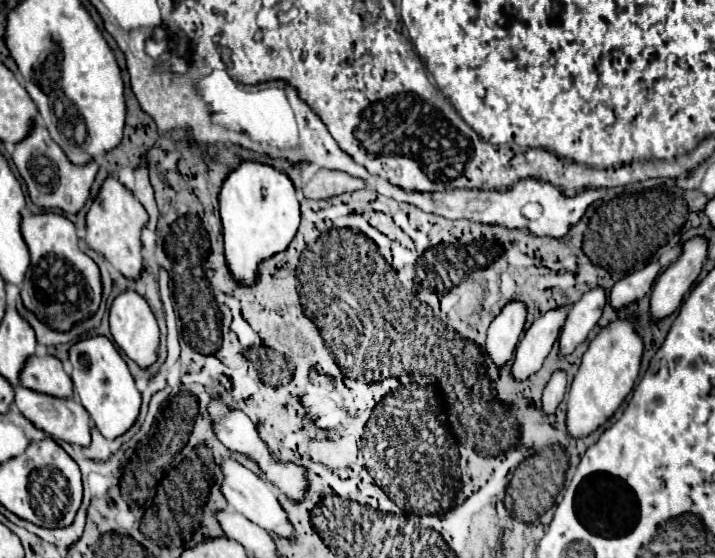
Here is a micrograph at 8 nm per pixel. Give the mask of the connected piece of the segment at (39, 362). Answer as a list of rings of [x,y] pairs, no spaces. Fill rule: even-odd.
[[[32,356],[24,364],[24,374],[20,374],[22,386],[40,394],[48,394],[54,398],[72,398],[74,382],[64,372],[62,362],[54,356]]]

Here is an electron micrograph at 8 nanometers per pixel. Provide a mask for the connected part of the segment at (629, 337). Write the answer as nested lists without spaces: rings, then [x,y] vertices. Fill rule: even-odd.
[[[632,320],[612,322],[610,326],[602,328],[602,332],[590,342],[590,348],[584,354],[578,374],[574,376],[568,392],[566,428],[574,440],[586,438],[614,416],[614,412],[634,388],[640,370],[642,350],[642,338],[636,334]]]

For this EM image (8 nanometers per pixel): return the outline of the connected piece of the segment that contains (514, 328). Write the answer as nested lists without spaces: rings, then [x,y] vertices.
[[[510,302],[504,310],[492,320],[486,338],[486,354],[496,364],[496,368],[504,368],[506,362],[512,358],[520,334],[524,330],[526,320],[526,306],[520,302]]]

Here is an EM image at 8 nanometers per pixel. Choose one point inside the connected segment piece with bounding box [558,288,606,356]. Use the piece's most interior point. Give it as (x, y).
(584, 315)

